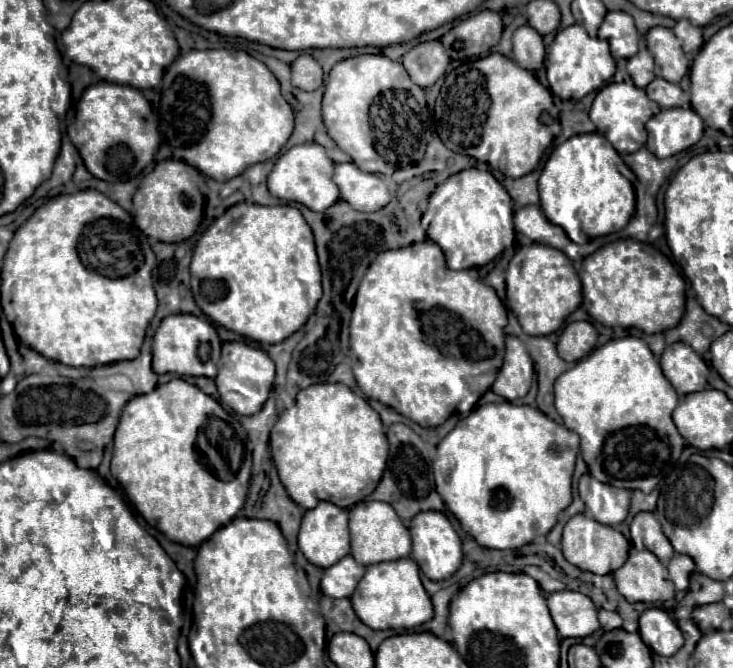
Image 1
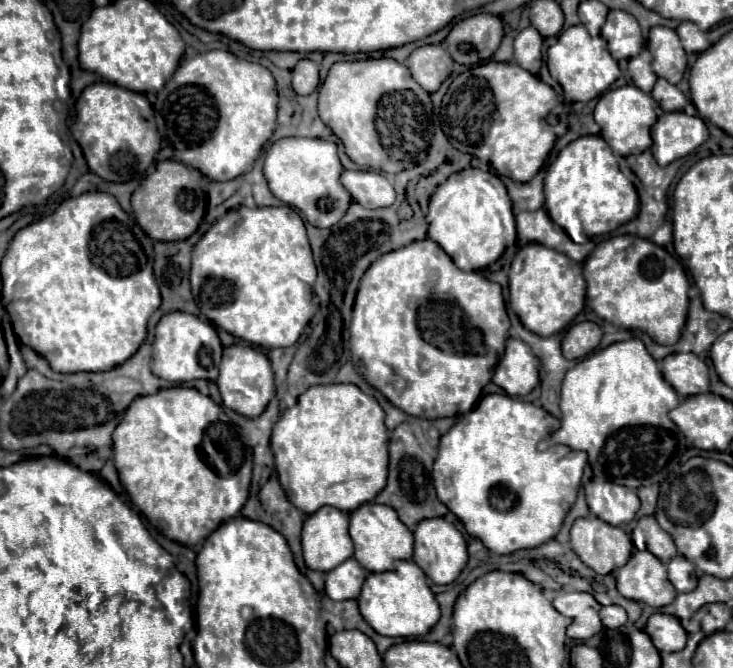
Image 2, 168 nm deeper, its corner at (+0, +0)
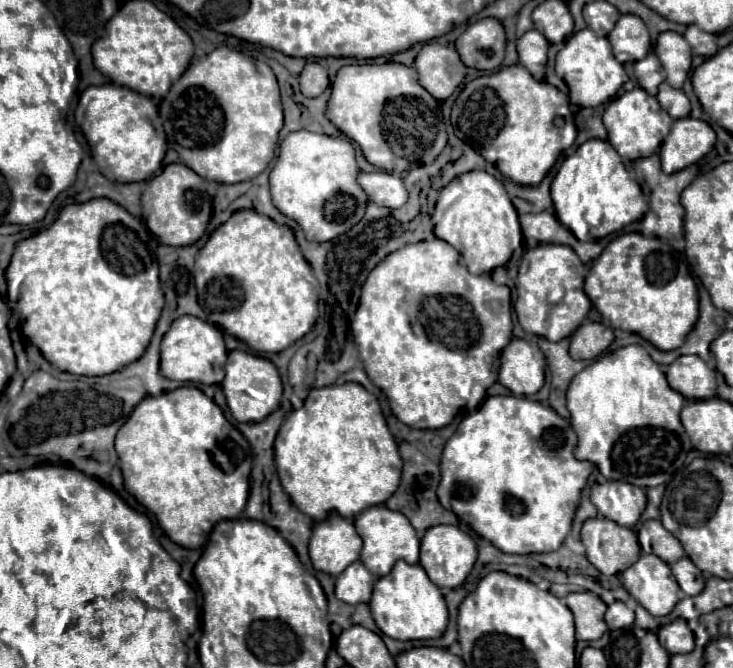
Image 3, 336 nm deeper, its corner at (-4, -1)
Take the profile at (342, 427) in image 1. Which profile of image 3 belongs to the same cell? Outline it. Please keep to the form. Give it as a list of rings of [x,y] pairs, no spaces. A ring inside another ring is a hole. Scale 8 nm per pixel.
[[[343,383],[313,389],[302,408],[285,416],[275,439],[275,465],[279,481],[293,505],[313,521],[325,521],[331,511],[343,519],[353,519],[367,507],[383,505],[399,485],[403,461],[377,397],[359,383]]]

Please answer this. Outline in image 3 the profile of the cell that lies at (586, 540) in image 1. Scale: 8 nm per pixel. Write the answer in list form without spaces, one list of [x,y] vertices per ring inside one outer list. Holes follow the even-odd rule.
[[[605,517],[587,519],[581,529],[581,541],[587,549],[587,559],[603,575],[621,573],[641,555],[635,531]]]

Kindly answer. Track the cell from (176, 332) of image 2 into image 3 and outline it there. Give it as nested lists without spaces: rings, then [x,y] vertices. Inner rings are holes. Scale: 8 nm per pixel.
[[[185,315],[175,319],[161,341],[159,371],[167,379],[191,381],[191,383],[203,383],[203,385],[221,383],[225,377],[225,369],[223,369],[225,361],[227,361],[227,349],[223,343],[221,329],[199,317]]]

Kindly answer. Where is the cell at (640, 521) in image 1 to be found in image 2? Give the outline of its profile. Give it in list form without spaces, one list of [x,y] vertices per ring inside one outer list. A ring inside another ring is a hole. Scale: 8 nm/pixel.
[[[655,516],[639,518],[631,533],[631,538],[637,550],[648,550],[651,554],[659,556],[659,560],[663,560],[665,564],[673,556],[677,556],[677,548],[673,544],[671,536],[667,536],[667,532],[663,532],[663,528],[659,528]]]

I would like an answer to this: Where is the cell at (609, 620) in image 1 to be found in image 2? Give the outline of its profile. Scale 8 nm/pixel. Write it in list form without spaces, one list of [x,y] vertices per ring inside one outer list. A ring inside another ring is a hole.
[[[603,606],[599,616],[601,616],[601,622],[605,628],[617,628],[627,622],[627,614],[621,606]]]

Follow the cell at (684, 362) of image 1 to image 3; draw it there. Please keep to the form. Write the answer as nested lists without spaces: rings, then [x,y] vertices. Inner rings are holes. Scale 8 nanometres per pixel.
[[[683,355],[667,367],[669,387],[689,401],[715,397],[715,371],[697,355]]]

